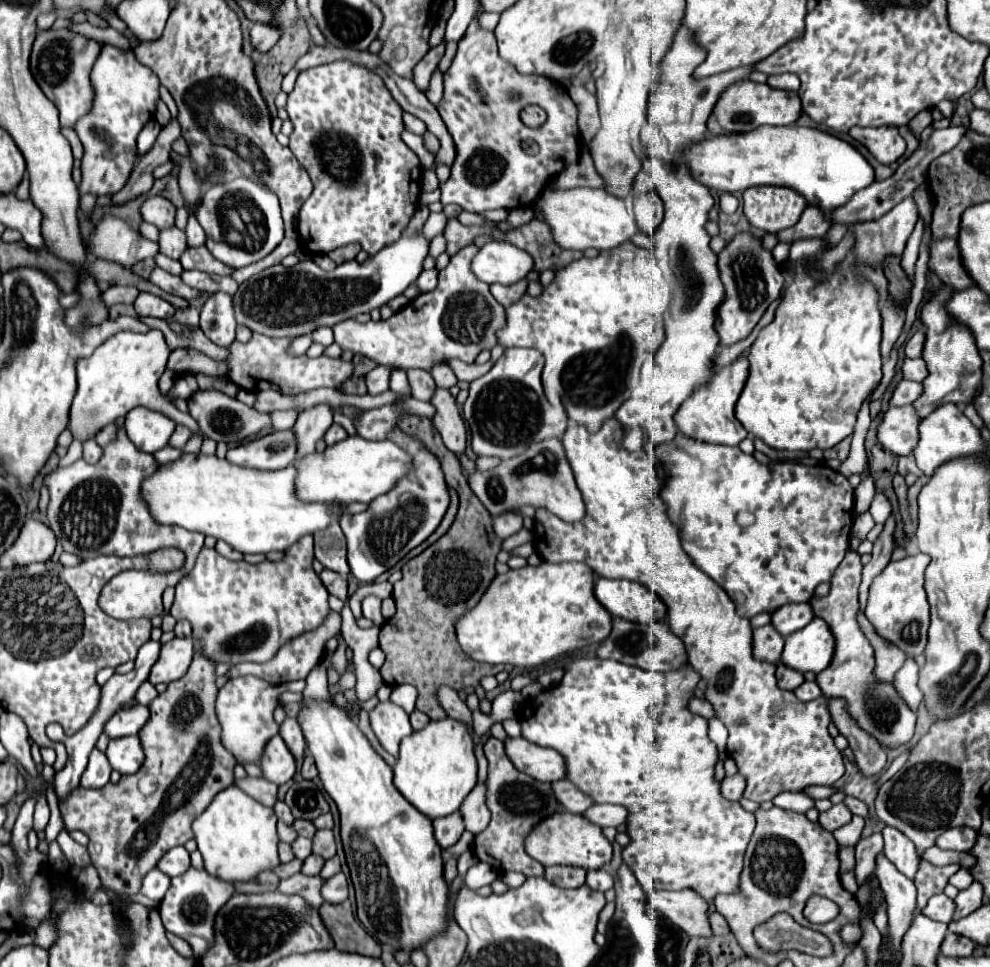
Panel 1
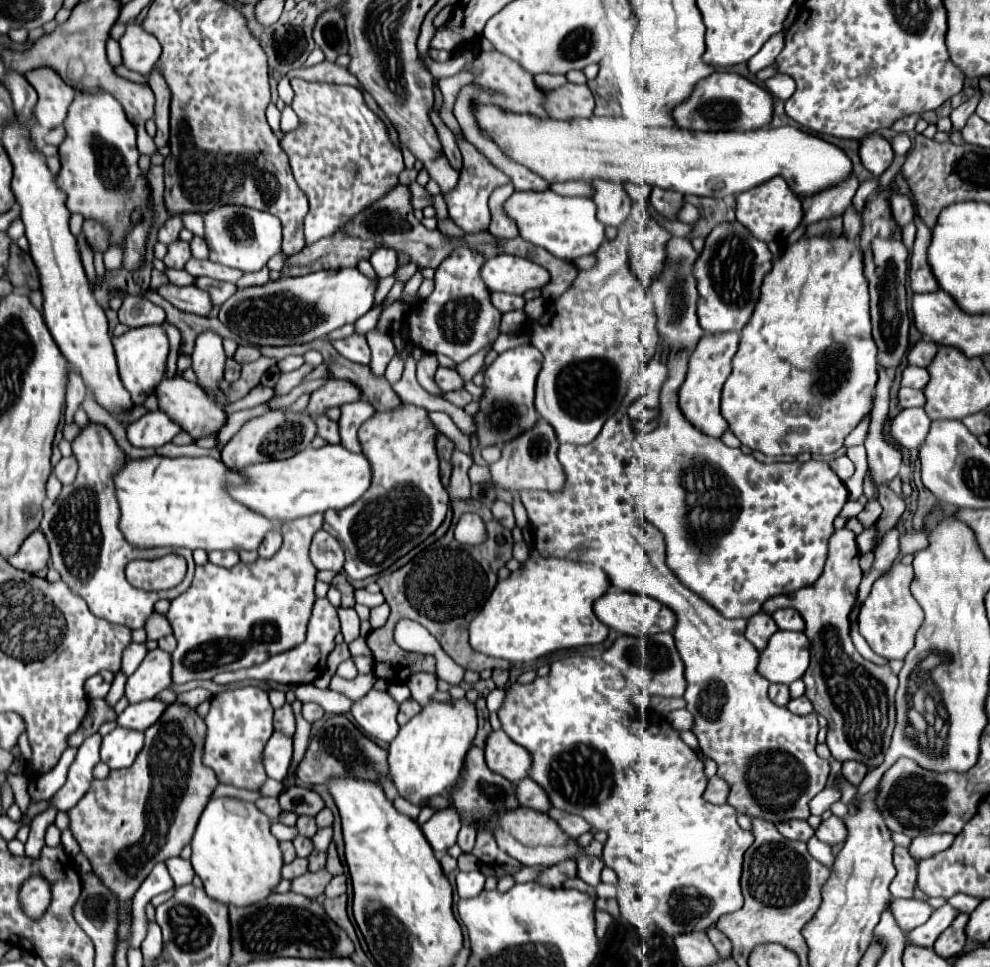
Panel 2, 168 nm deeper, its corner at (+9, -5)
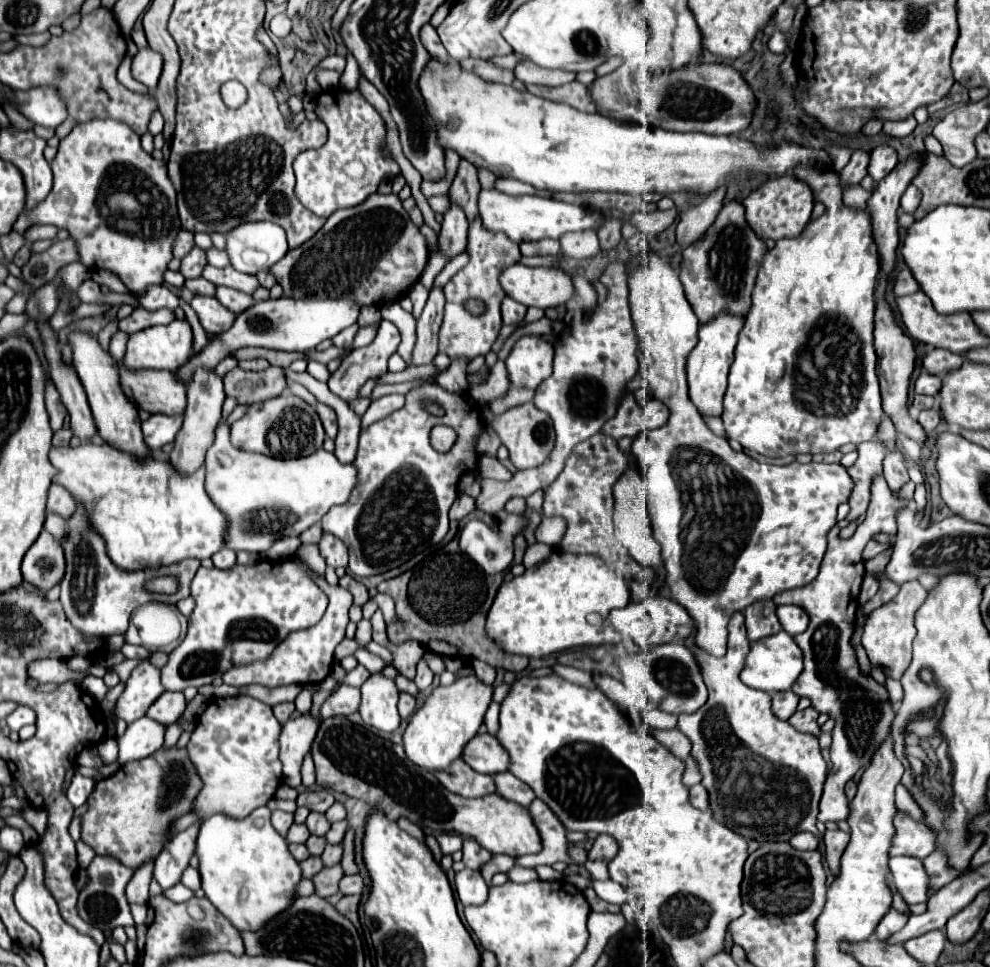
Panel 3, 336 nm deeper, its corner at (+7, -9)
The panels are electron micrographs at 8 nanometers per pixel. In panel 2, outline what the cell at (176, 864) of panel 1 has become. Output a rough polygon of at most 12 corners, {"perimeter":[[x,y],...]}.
{"perimeter":[[169,858],[167,868],[175,886],[191,884],[191,860]]}

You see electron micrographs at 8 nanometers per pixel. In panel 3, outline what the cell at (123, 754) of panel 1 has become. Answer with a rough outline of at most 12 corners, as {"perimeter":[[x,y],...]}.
{"perimeter":[[145,716],[117,736],[119,766],[163,746],[165,726]]}

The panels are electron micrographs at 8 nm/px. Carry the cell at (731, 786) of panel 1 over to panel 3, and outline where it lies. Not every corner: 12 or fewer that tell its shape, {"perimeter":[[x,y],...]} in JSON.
{"perimeter":[[703,784],[691,786],[693,804],[709,810],[709,792]]}

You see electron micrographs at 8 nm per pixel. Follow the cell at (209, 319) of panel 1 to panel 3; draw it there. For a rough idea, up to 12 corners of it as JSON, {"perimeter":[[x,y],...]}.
{"perimeter":[[197,368],[169,462],[203,466],[225,402],[223,378]]}

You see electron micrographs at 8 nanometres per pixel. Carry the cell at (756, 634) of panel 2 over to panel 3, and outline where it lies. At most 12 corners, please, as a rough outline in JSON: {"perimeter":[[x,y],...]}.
{"perimeter":[[761,600],[745,608],[751,642],[781,630],[775,604]]}

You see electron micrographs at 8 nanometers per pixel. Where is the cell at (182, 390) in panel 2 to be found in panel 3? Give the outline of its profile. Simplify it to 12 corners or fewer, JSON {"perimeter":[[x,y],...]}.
{"perimeter":[[125,370],[121,388],[149,414],[185,414],[187,386],[169,370]]}

